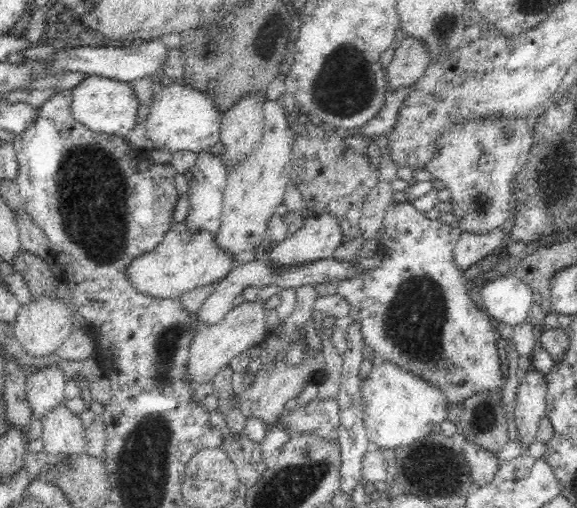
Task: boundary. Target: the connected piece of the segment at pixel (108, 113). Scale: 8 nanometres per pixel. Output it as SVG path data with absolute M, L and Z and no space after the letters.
M88 75L70 90L73 118L91 130L126 137L137 126L137 113L140 102L130 83L112 78Z

